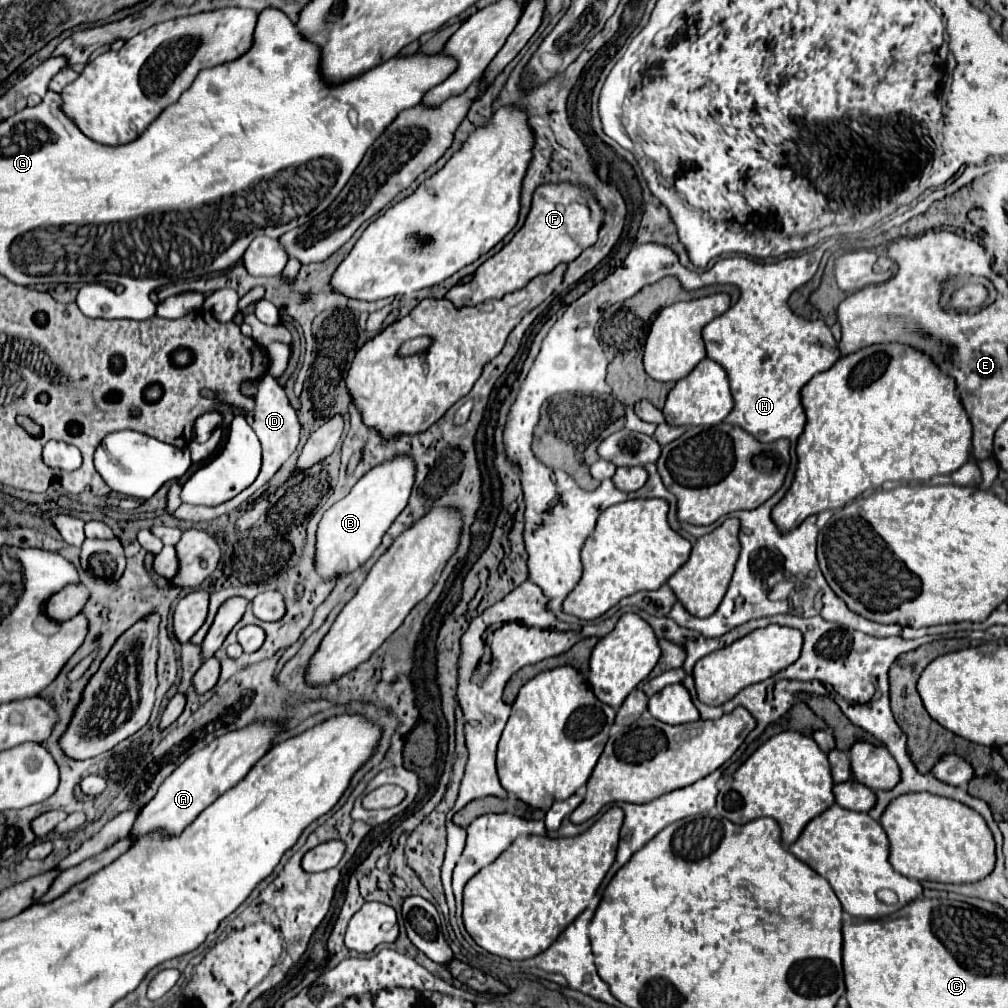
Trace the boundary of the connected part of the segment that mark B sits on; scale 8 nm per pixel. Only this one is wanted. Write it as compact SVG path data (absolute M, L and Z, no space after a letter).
M400 453L398 457L370 469L344 499L324 513L316 533L316 567L322 577L354 571L378 549L382 535L390 529L410 499L414 473L414 457Z

